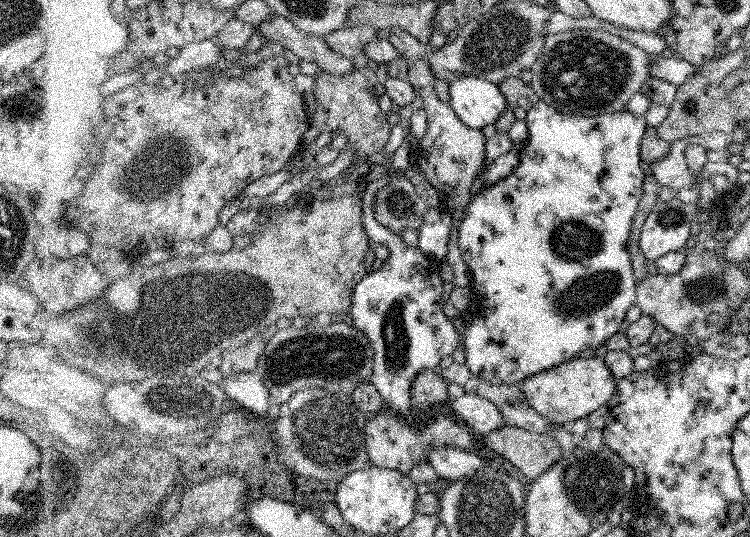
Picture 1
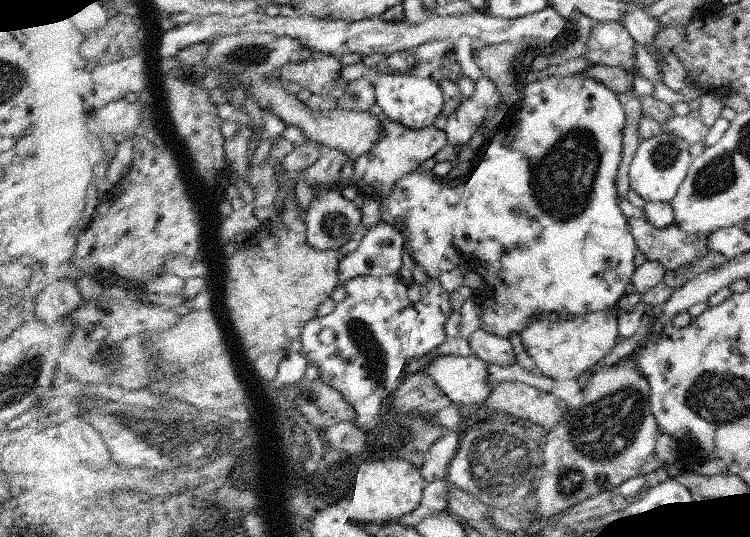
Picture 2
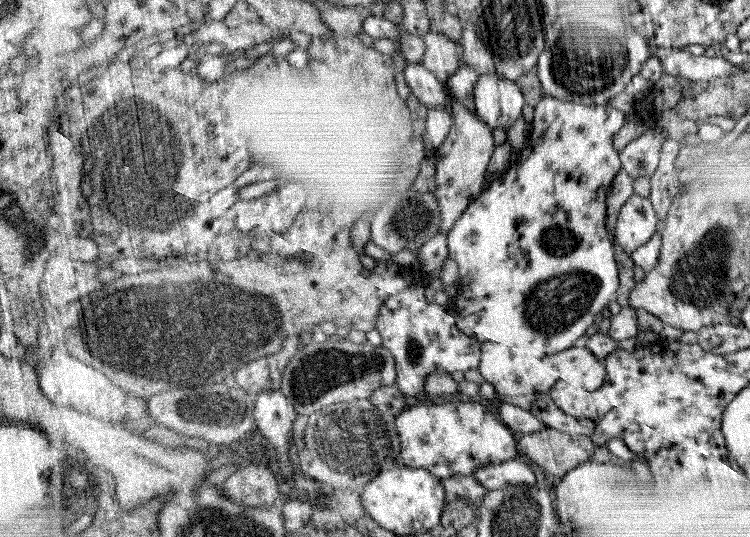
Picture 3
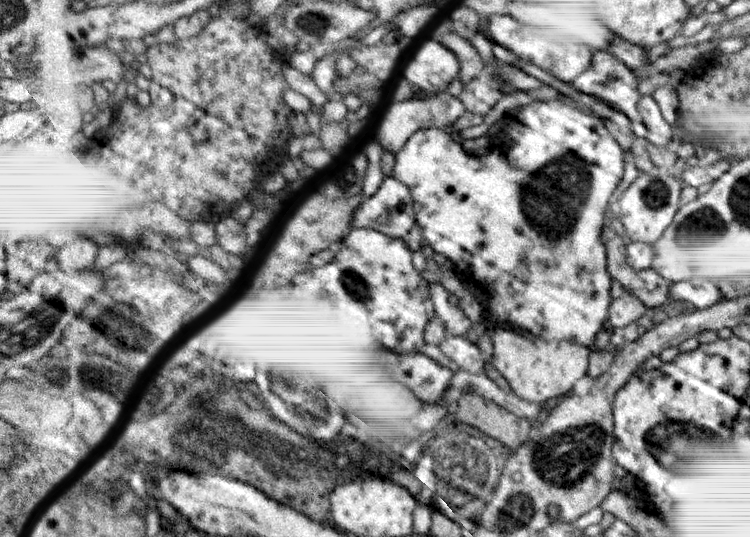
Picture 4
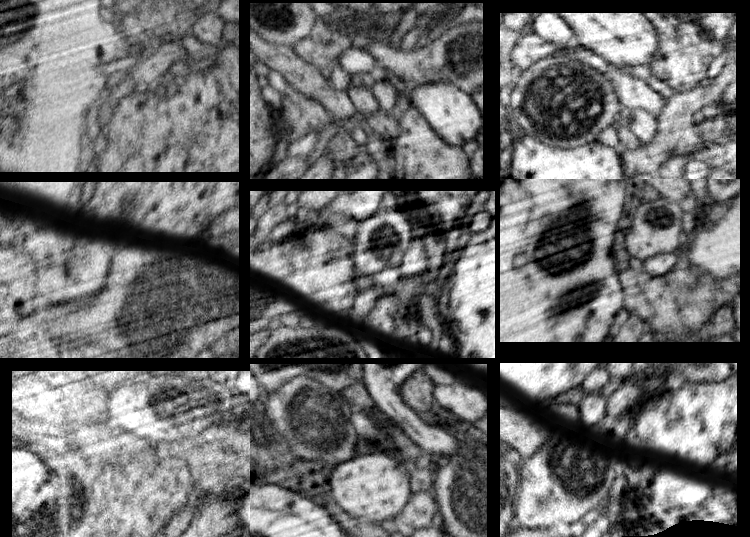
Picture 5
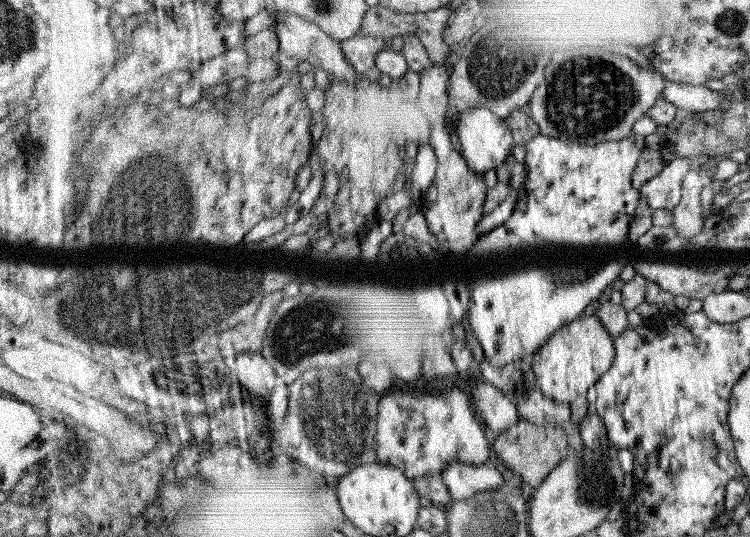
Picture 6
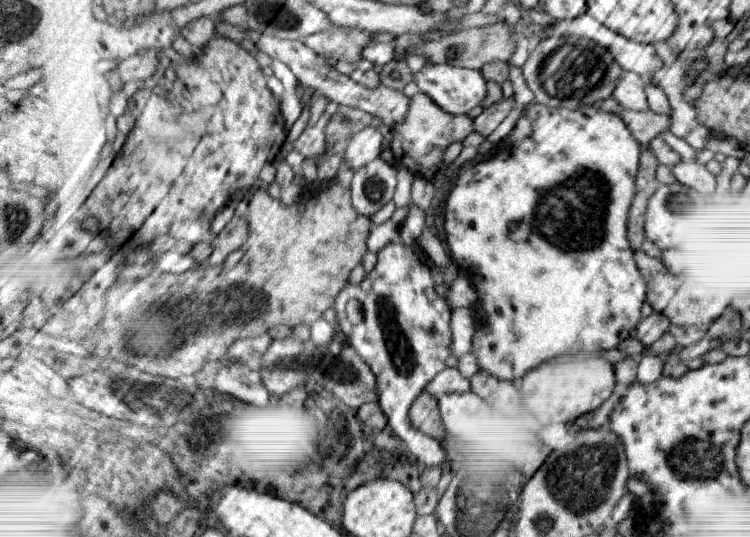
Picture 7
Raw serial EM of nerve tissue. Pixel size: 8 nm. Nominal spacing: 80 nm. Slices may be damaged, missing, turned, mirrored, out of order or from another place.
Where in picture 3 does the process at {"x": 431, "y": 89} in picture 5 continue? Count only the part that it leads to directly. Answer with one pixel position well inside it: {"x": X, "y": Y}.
{"x": 502, "y": 103}

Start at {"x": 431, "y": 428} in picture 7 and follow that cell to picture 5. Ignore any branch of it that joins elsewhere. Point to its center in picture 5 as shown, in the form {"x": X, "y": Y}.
{"x": 419, "y": 391}

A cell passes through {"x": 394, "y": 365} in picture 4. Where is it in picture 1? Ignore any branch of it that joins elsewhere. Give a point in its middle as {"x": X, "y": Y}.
{"x": 482, "y": 414}

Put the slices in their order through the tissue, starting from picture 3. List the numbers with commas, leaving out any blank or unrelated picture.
3, 6, 1, 5, 7, 2, 4

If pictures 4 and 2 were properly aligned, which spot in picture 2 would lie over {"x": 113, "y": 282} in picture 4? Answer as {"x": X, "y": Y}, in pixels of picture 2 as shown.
{"x": 97, "y": 314}

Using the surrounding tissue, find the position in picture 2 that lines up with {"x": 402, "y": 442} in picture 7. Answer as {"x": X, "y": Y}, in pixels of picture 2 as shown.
{"x": 401, "y": 416}

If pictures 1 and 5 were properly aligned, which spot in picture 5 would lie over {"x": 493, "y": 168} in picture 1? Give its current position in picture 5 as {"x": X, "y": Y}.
{"x": 490, "y": 205}

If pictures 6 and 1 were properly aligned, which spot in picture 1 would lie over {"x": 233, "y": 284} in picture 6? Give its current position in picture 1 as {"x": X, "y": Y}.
{"x": 239, "y": 310}

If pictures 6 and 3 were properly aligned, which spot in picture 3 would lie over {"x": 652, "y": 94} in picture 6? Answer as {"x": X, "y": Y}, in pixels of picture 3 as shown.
{"x": 640, "y": 58}

